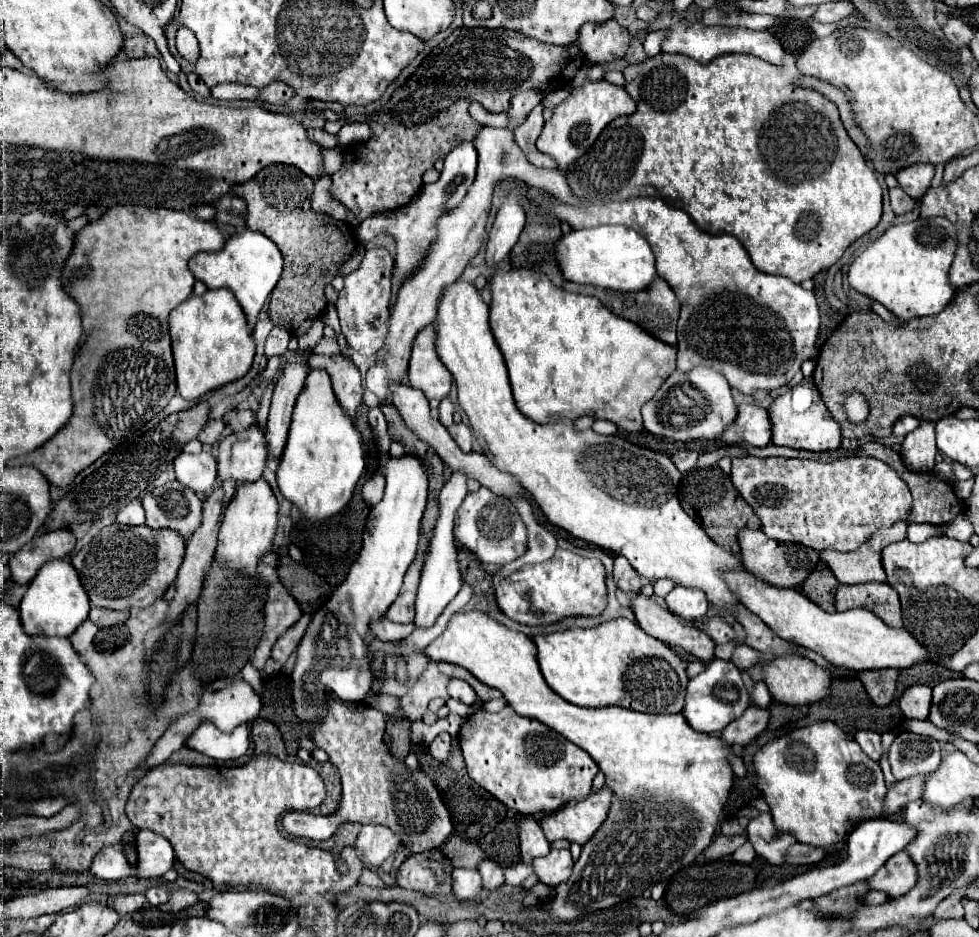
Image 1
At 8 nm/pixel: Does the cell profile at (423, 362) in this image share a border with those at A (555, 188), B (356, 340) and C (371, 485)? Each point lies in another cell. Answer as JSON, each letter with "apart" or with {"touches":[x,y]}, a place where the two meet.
{"A":{"touches":[413,343]},"B":"apart","C":"apart"}

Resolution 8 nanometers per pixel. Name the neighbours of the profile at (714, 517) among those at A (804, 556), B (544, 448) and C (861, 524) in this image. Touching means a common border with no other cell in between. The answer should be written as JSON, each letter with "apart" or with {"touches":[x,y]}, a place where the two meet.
{"A":{"touches":[738,534]},"B":{"touches":[699,524]},"C":{"touches":[745,500]}}

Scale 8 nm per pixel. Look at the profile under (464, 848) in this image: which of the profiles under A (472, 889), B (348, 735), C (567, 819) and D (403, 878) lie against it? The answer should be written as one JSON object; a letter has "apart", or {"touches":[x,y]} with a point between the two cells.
{"A":{"touches":[465,867]},"B":{"touches":[446,838]},"C":"apart","D":{"touches":[447,856]}}

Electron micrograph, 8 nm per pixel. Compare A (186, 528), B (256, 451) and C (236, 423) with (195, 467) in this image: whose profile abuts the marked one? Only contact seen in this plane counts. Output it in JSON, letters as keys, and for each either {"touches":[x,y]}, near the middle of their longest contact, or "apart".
{"A":{"touches":[185,485]},"B":{"touches":[216,471]},"C":"apart"}

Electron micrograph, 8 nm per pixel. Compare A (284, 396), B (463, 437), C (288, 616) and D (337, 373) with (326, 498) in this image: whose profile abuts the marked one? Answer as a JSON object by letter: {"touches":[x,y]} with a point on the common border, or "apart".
{"A":{"touches":[292,413]},"B":"apart","C":"apart","D":{"touches":[333,391]}}

